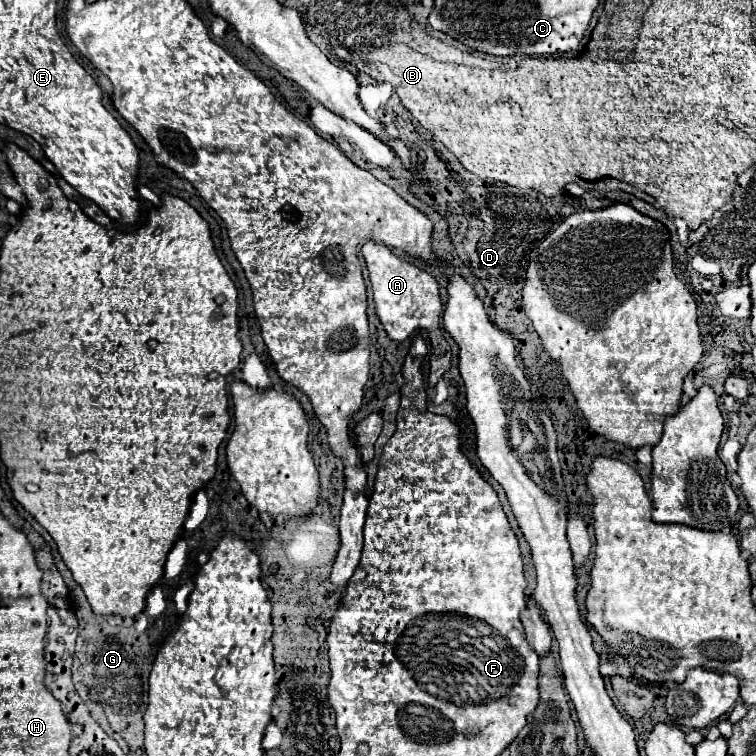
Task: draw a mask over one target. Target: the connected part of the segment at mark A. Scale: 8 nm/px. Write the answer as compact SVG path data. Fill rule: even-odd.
M372 240L362 246L362 256L370 272L376 314L390 340L404 342L416 332L416 312L444 312L438 282L426 270L398 258L390 252L390 248L384 244L374 244Z

